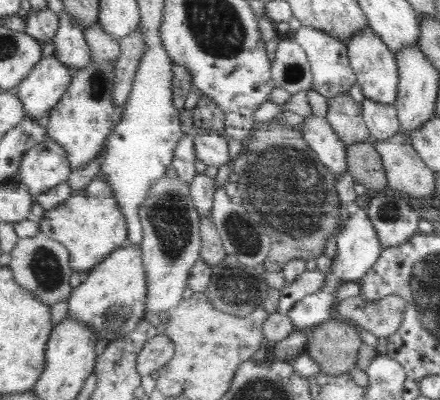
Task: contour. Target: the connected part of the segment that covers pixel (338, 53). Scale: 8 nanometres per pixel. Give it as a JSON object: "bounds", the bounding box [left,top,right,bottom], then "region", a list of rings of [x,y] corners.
{"bounds":[294,26,358,100],"region":[[[301,26],[294,34],[294,40],[297,41],[308,54],[314,77],[314,89],[319,95],[327,100],[337,98],[339,94],[349,94],[351,88],[358,84],[356,74],[353,72],[347,54],[346,45],[336,39],[334,36],[327,34],[325,31],[317,28]]]}

